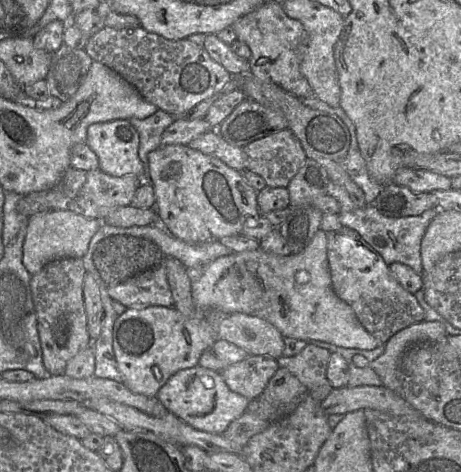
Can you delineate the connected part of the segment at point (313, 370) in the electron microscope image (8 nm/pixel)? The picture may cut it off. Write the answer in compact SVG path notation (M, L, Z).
M311 343L292 357L281 356L277 359L278 368L285 368L293 374L308 390L308 394L321 402L333 387L326 377L331 352Z

